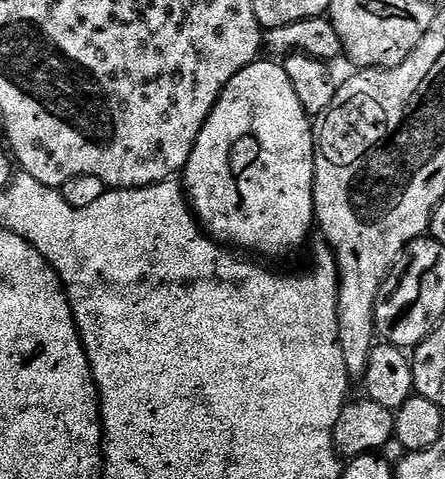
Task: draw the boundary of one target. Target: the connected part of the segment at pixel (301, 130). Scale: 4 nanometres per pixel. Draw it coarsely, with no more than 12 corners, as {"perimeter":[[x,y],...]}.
{"perimeter":[[284,66],[231,77],[183,190],[201,230],[285,255],[315,227],[315,127]]}

